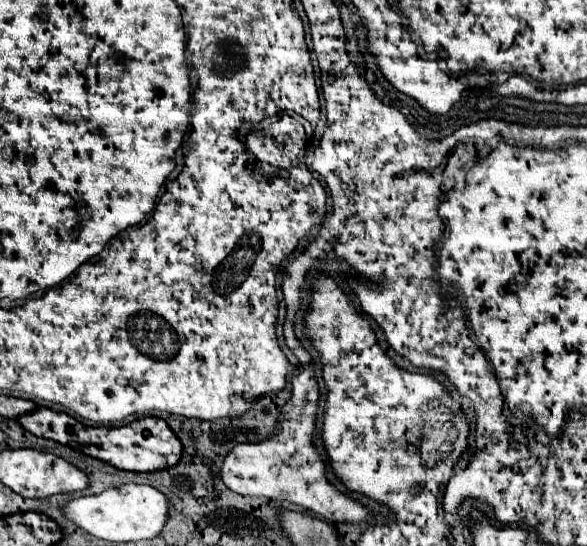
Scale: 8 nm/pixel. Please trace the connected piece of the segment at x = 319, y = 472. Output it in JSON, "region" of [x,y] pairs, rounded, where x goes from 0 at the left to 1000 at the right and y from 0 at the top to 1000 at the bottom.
{"region":[[[513,679],[496,694],[496,731],[482,749],[482,764],[472,775],[468,793],[441,811],[411,811],[400,815],[380,852],[376,852],[376,881],[407,907],[438,907],[472,918],[492,918],[513,925],[537,943],[567,954],[622,954],[632,951],[629,936],[578,903],[554,877],[554,848],[540,822],[533,819],[533,789],[537,789],[537,753],[543,731],[543,709],[535,679]]]}

